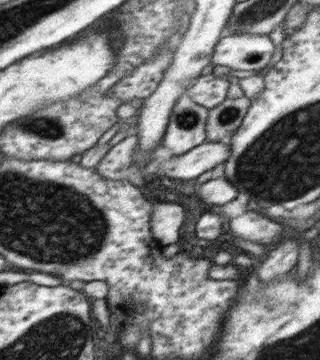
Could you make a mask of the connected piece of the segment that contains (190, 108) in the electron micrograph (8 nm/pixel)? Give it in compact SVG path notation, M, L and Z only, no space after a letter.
M182 92L176 100L162 145L177 156L206 142L205 125L208 116L208 110L194 103L188 92Z

